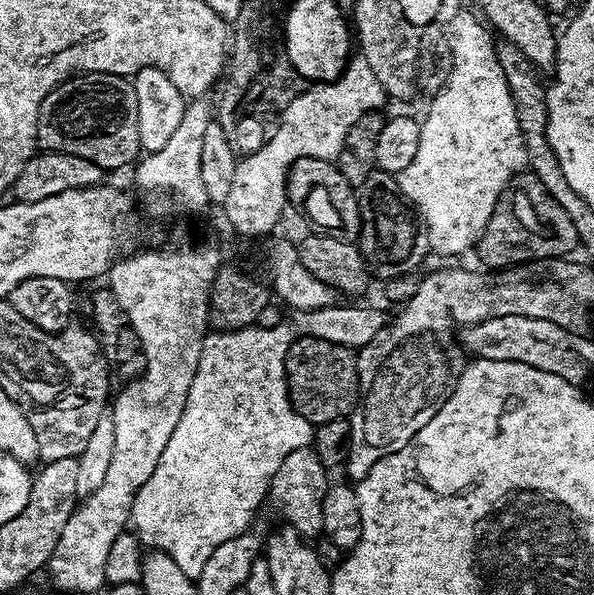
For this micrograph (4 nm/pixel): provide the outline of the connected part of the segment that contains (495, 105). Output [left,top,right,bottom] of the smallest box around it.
[397,16,529,256]

